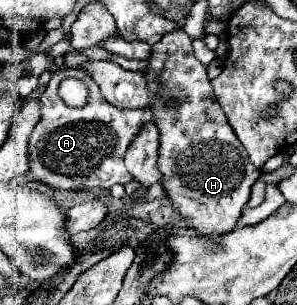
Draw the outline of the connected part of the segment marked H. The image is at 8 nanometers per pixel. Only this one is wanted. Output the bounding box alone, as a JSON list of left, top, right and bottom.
[149,29,261,235]

